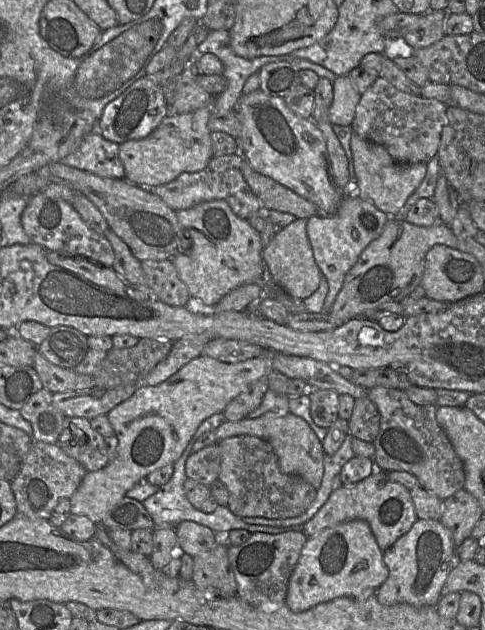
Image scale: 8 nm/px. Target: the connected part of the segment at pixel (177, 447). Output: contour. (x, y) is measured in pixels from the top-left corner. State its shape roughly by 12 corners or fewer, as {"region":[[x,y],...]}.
{"region":[[200,355],[107,413],[117,456],[70,511],[102,523],[197,429],[273,371]]}

